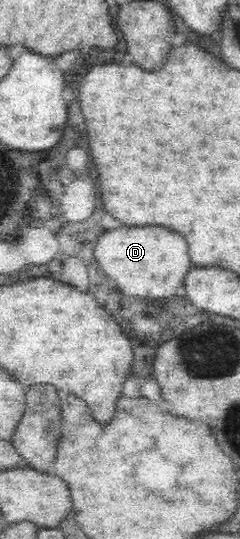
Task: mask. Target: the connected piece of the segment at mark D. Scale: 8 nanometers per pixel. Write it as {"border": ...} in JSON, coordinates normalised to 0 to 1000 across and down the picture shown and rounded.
{"border":[[[496,419],[438,425],[392,447],[383,469],[417,512],[454,516],[508,547],[575,557],[729,547],[800,495],[767,443],[742,432],[667,421]]]}

